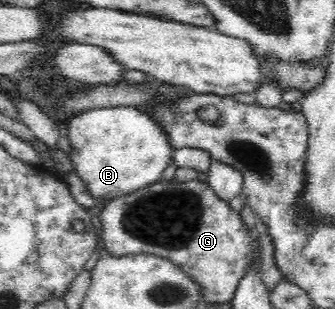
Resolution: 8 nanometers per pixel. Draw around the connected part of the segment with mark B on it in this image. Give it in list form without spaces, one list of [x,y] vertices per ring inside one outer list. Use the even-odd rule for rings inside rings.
[[[134,106],[94,108],[74,115],[68,131],[63,146],[74,164],[74,172],[86,184],[90,195],[98,200],[98,209],[101,200],[120,198],[124,194],[135,193],[138,189],[144,189],[160,181],[173,157],[174,149],[170,145],[166,132],[148,111]]]

